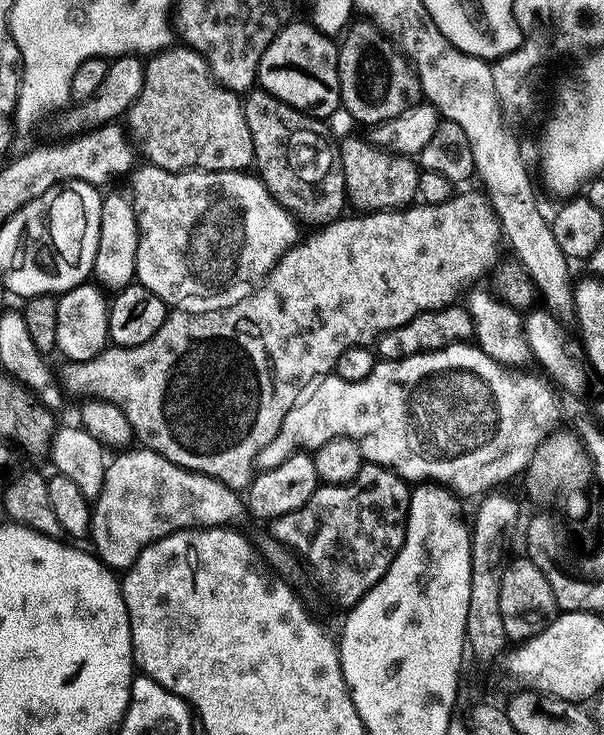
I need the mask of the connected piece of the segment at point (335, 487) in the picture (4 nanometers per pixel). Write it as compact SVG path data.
M365 463L364 469L345 484L320 484L310 494L310 502L297 512L286 514L271 521L271 539L284 545L297 557L300 556L312 567L312 572L328 587L328 592L343 606L357 604L375 584L390 570L390 562L404 544L404 531L408 525L409 481L397 472L377 464Z

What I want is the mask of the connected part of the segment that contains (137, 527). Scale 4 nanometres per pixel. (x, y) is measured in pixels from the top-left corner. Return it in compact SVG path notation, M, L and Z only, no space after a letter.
M132 446L108 461L106 482L92 509L91 547L109 568L127 570L147 544L171 532L184 528L227 528L239 525L243 516L246 500L237 489L178 466L154 450Z

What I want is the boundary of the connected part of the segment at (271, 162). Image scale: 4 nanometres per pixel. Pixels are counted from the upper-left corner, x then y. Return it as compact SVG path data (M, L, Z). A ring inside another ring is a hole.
M263 90L247 93L242 103L246 126L250 126L250 138L256 151L254 168L272 197L305 225L323 226L345 215L348 204L346 178L340 149L337 141L332 141L324 125L327 123L290 107Z

